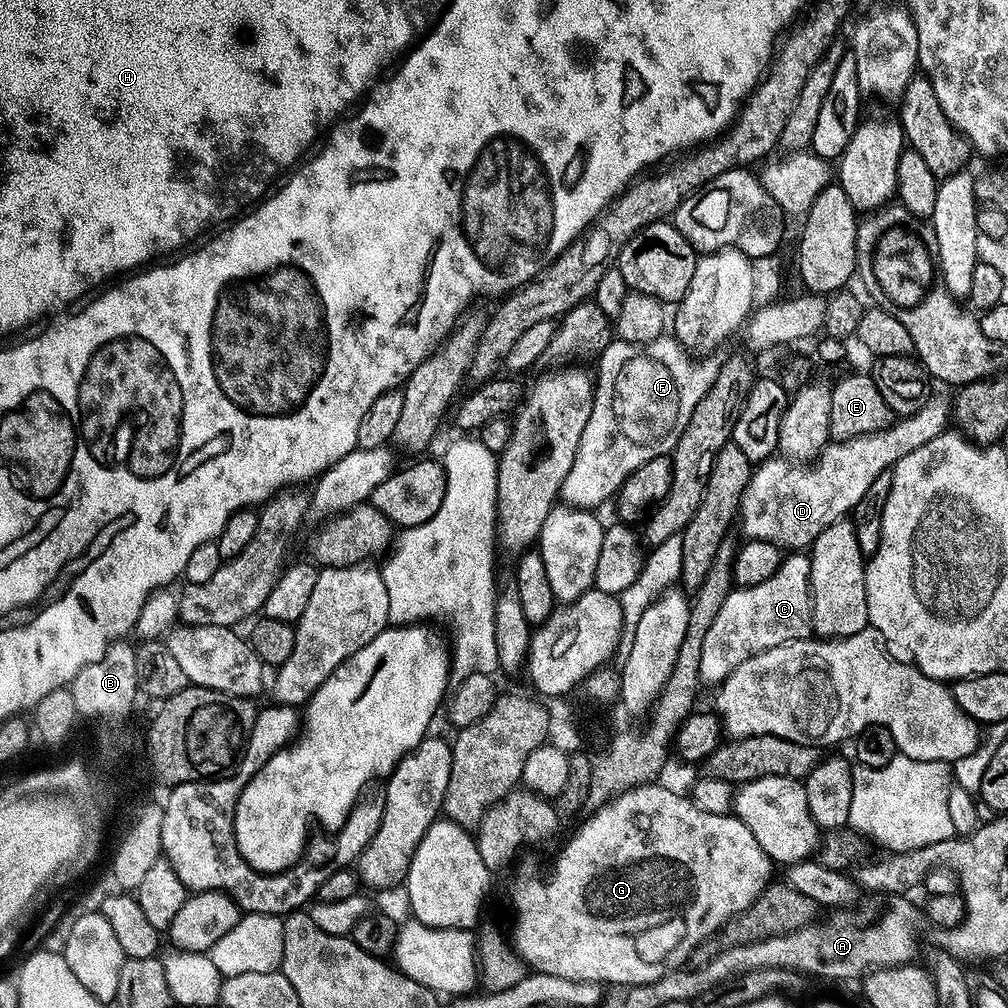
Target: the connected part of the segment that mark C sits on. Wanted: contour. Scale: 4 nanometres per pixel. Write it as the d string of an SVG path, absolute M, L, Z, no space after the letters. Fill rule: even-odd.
M785 555L780 569L766 582L730 592L703 643L700 678L705 685L719 686L746 658L782 642L803 640L812 632L812 591L808 581L812 562L802 555Z

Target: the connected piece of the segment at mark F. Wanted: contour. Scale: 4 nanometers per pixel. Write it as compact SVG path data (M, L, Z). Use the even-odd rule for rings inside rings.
M668 334L662 335L658 339L651 340L648 343L628 343L619 338L609 343L606 350L604 350L596 360L598 370L594 372L595 388L592 412L588 423L582 431L582 438L580 438L580 444L578 444L578 450L570 472L568 472L561 485L559 495L561 501L569 507L587 508L589 510L598 508L598 505L607 499L609 501L616 492L619 491L621 485L625 482L625 478L636 470L638 466L642 466L645 462L650 462L651 458L669 455L671 451L676 448L678 438L682 436L682 431L684 431L685 427L689 424L690 417L697 408L698 402L709 392L710 386L714 384L714 380L717 378L718 370L722 362L720 358L717 359L716 357L718 356L708 354L699 358L693 358L690 352L681 346L674 337Z

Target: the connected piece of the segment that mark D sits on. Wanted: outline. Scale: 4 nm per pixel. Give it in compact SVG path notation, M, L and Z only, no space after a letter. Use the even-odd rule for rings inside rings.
M933 395L927 403L910 416L893 421L888 427L874 431L870 435L841 441L831 441L812 463L797 462L785 456L769 457L753 471L752 478L743 492L740 503L740 523L744 526L744 536L747 539L774 541L780 547L792 550L802 550L809 547L814 538L836 520L843 519L855 511L866 490L874 482L878 474L889 471L892 467L926 442L932 441L943 433L950 422L949 401Z

